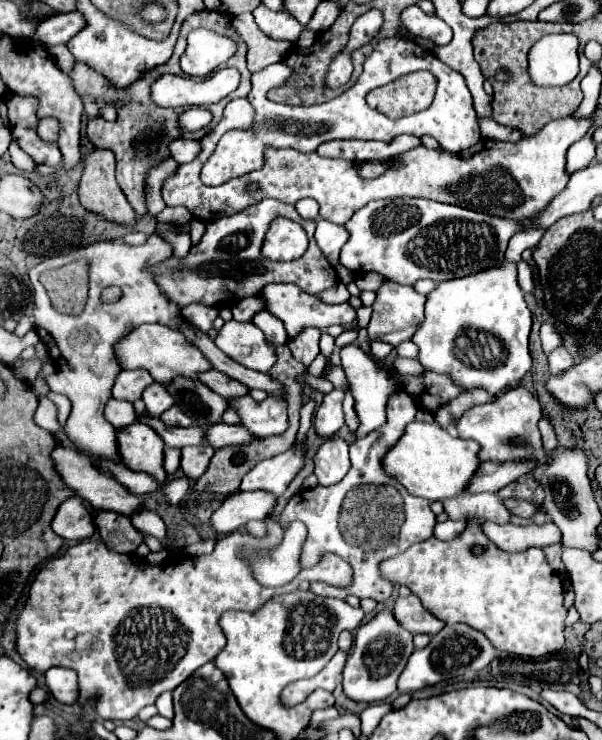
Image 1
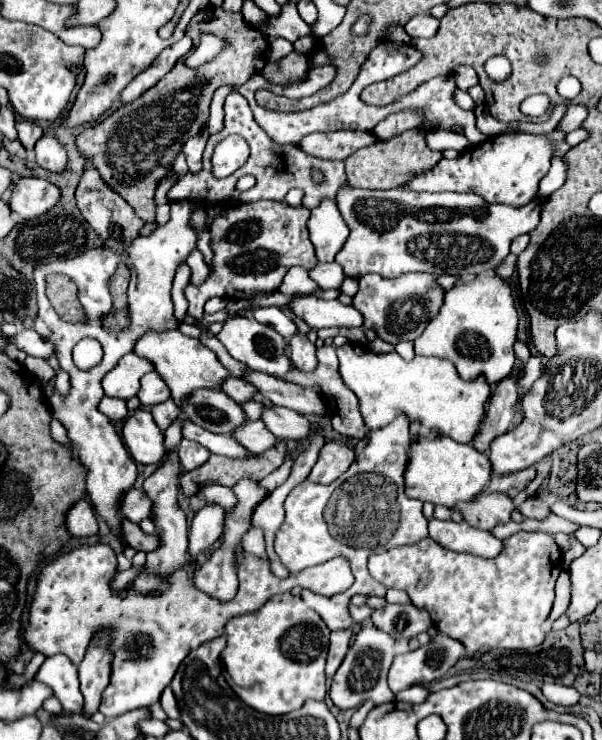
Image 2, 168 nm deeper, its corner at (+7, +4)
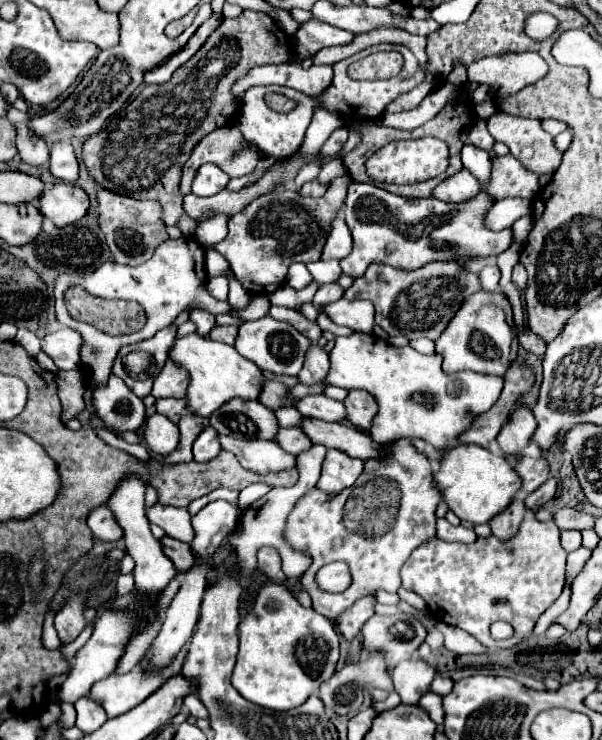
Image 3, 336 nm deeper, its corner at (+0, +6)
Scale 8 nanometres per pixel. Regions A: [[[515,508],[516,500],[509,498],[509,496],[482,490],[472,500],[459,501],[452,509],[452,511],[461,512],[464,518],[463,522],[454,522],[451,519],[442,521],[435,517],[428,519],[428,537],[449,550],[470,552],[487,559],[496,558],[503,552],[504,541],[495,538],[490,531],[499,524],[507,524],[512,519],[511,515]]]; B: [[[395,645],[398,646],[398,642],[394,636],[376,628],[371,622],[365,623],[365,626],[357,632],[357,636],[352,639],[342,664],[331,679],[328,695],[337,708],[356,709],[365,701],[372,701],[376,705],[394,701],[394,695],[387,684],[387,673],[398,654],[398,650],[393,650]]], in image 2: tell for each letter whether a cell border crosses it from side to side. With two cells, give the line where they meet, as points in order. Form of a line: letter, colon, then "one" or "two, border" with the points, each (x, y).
A: two, border (464, 520), (477, 527), (489, 531)
B: one

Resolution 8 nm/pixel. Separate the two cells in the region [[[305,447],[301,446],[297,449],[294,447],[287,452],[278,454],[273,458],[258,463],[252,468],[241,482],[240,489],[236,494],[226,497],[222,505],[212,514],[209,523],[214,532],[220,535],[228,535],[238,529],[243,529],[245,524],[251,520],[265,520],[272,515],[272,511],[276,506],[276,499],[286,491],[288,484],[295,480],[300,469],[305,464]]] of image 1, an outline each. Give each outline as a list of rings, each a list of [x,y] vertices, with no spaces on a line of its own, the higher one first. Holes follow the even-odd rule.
[[[304,446],[297,449],[293,447],[287,452],[258,463],[244,476],[239,491],[262,490],[276,498],[280,497],[304,467],[304,453]]]
[[[262,490],[238,491],[223,500],[209,523],[216,534],[228,535],[243,529],[251,520],[268,519],[276,506],[276,499],[273,494]]]

